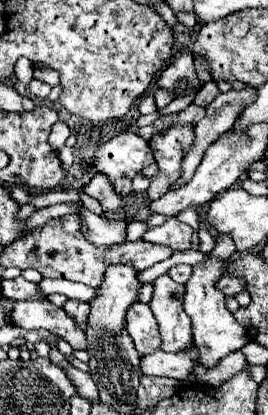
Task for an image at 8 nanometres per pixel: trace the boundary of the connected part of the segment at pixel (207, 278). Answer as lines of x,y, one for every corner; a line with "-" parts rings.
216,236
216,246
210,252
210,258
198,266
194,266
194,274
186,284
184,294
184,310
192,320
192,334
194,334
194,346
198,350
198,364
204,368
214,368
224,356
230,352
240,350
244,344
248,344
248,334
244,334
244,328
234,320
234,316
224,306
224,294
216,290
216,282
222,278
222,266
224,260
234,254
232,240
226,236

